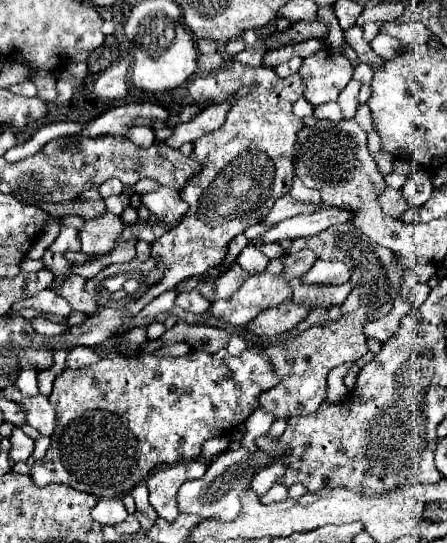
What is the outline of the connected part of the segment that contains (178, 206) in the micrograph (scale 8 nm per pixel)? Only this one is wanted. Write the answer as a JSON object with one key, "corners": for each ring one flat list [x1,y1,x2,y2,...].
{"corners":[[160,187,158,191,144,193,142,205,148,207,150,213,160,217,166,225,180,221,188,213,188,205,184,201,180,201,180,197,174,189,168,189,168,187]]}

